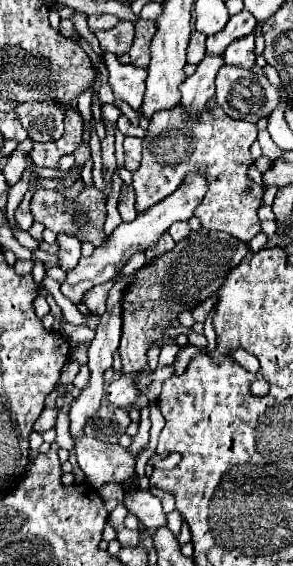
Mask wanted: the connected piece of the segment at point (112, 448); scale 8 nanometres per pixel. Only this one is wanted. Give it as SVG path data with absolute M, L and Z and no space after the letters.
M82 437L74 439L74 453L80 469L86 475L86 481L92 487L104 483L128 483L134 477L134 463L140 453L130 453L122 445L102 443L98 439Z

